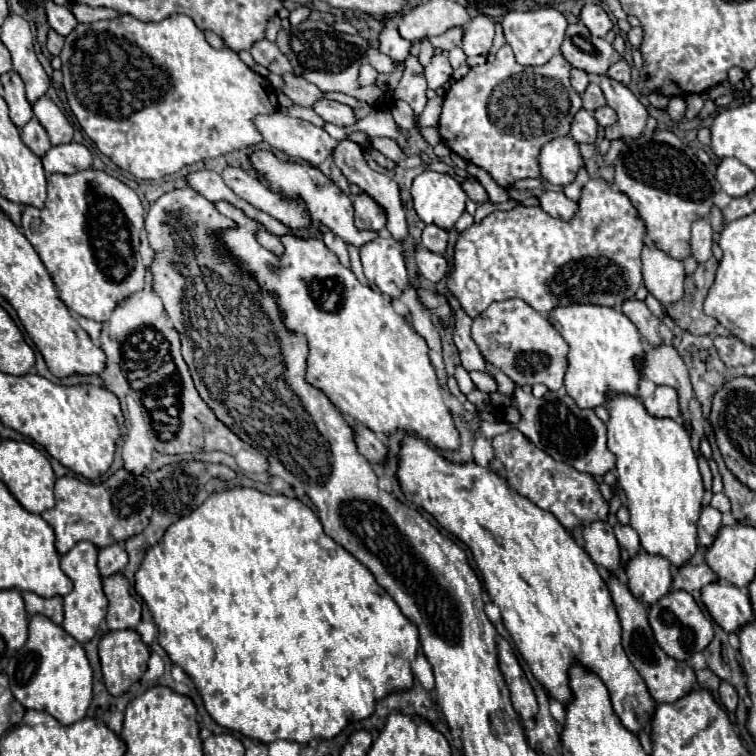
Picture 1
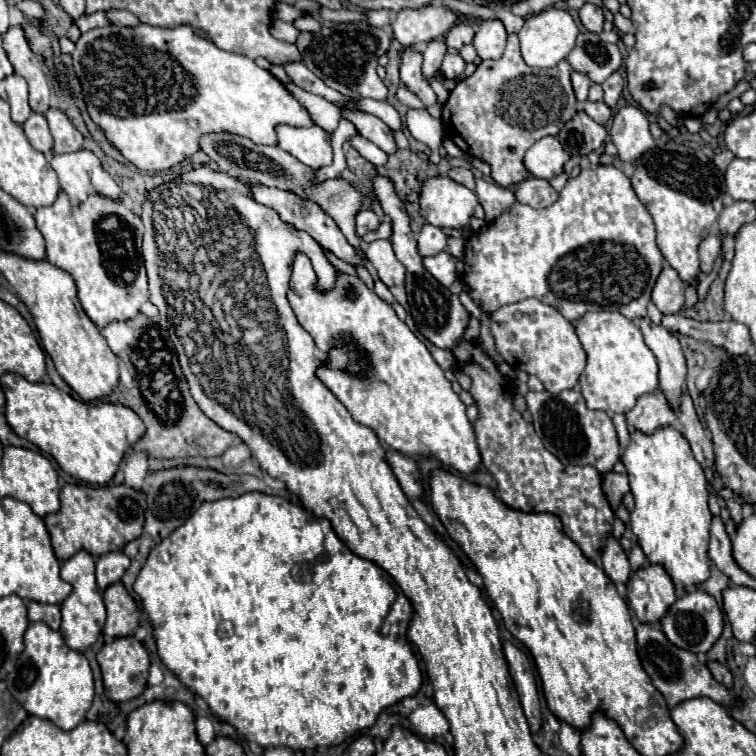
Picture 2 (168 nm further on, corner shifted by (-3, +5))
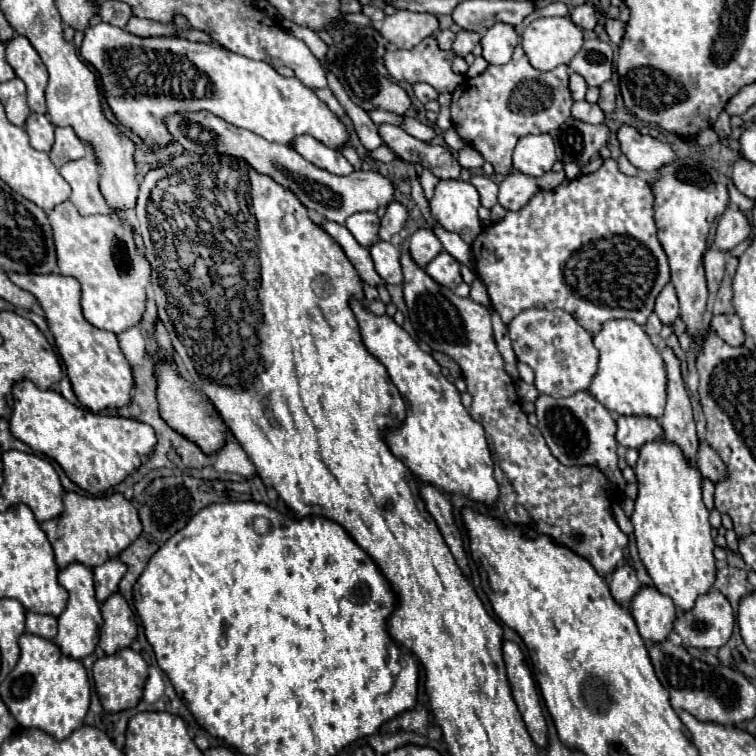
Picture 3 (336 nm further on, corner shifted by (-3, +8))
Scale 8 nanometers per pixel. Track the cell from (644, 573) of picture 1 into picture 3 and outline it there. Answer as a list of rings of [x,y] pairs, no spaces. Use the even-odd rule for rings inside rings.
[[[642,586],[642,590],[630,602],[632,616],[646,644],[664,642],[676,620],[676,608],[672,598],[660,594],[654,586]]]

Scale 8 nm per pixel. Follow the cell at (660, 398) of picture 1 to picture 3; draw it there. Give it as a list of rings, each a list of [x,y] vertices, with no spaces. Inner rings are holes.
[[[620,416],[616,430],[616,442],[622,448],[640,448],[646,442],[656,440],[662,434],[660,424],[654,418],[642,418],[642,416]]]

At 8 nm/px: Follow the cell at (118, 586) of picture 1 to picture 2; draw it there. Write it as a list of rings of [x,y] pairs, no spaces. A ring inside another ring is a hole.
[[[120,581],[104,589],[104,603],[108,611],[108,619],[104,623],[104,635],[108,639],[134,635],[140,625],[140,607]]]

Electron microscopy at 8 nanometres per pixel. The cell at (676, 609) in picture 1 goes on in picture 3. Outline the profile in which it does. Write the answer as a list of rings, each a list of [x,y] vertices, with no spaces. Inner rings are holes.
[[[712,590],[696,600],[696,606],[682,612],[674,622],[674,630],[682,636],[684,646],[720,648],[728,642],[734,628],[734,612],[728,598]]]

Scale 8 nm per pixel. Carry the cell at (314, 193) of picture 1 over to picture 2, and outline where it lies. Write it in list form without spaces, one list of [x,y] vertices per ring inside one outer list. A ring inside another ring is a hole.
[[[386,219],[376,231],[366,233],[366,235],[362,237],[362,241],[364,241],[364,243],[372,243],[372,241],[376,241],[376,239],[390,239],[390,235],[392,235],[392,225],[390,225],[390,221]]]

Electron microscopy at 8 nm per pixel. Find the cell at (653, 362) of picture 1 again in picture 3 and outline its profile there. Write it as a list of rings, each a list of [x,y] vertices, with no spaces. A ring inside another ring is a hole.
[[[700,442],[696,466],[698,466],[700,474],[702,474],[704,478],[710,478],[714,484],[716,484],[716,482],[722,482],[724,478],[728,478],[728,468],[724,466],[722,458],[720,458],[720,456],[716,454],[716,450],[710,448],[706,442]]]

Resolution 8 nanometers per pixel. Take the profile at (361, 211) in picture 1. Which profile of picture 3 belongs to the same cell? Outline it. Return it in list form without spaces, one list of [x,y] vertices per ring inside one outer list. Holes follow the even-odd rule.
[[[356,212],[346,220],[346,228],[352,232],[360,246],[370,248],[378,240],[380,218],[376,212]]]

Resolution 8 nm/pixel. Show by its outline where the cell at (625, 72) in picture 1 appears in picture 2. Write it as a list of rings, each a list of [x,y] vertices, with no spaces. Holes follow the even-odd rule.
[[[616,71],[616,73],[612,73],[612,75],[602,83],[602,87],[604,87],[604,103],[610,105],[610,107],[614,107],[614,105],[618,103],[620,95],[622,95],[624,79],[622,79],[622,75]]]

